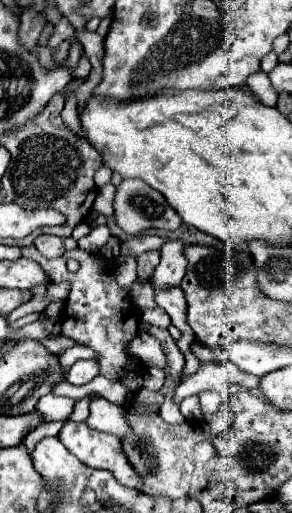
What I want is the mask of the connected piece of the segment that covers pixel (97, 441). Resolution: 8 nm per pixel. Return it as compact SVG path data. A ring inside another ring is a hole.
M67 421L57 437L85 465L111 471L121 485L141 489L141 477L121 455L121 441L115 435L93 431L85 423Z

